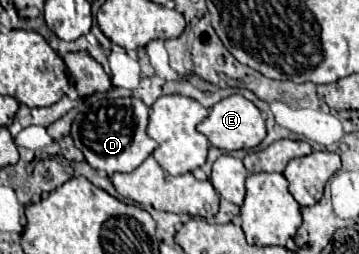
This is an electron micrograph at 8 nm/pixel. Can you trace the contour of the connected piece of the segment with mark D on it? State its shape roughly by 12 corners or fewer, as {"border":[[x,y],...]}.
{"border":[[100,98],[72,124],[94,170],[132,172],[156,150],[150,108]]}

